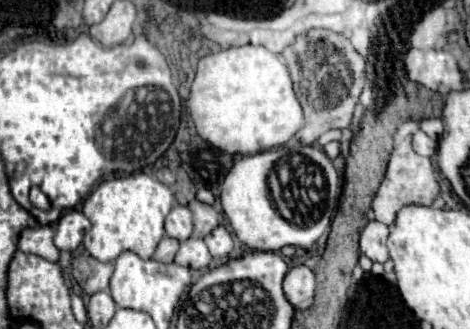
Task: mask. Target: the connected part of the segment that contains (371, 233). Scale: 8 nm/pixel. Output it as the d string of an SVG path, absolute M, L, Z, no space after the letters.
M370 221L360 235L360 251L368 259L372 259L376 263L384 263L388 259L386 237L388 237L388 225L384 225L380 221Z

